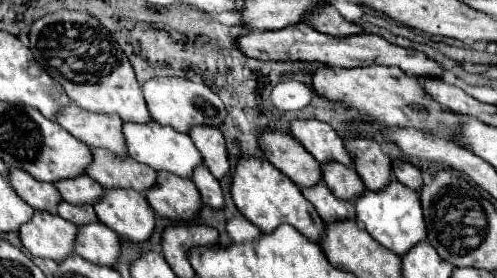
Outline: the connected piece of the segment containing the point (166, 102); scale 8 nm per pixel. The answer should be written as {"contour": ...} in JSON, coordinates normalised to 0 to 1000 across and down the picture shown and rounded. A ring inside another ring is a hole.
{"contour":[[[312,277],[288,299],[288,342],[308,435],[324,450],[340,450],[368,478],[376,478],[384,450],[441,457],[457,421],[449,363],[408,291],[384,291],[364,277]]]}

